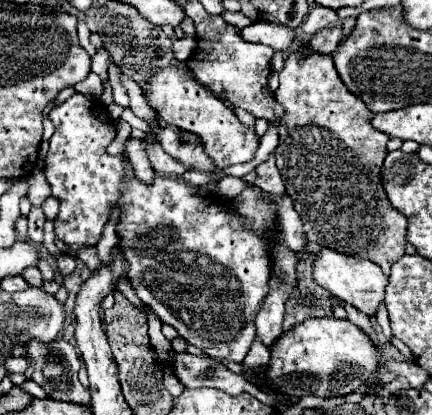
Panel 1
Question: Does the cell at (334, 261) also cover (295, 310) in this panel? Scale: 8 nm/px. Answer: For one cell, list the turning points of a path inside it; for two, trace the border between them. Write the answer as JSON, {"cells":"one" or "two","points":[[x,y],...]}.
{"cells":"two","points":[[319,247],[319,250],[315,253],[315,258],[313,259],[312,278],[322,288],[328,290],[328,292],[330,292],[331,294],[331,297]]}

